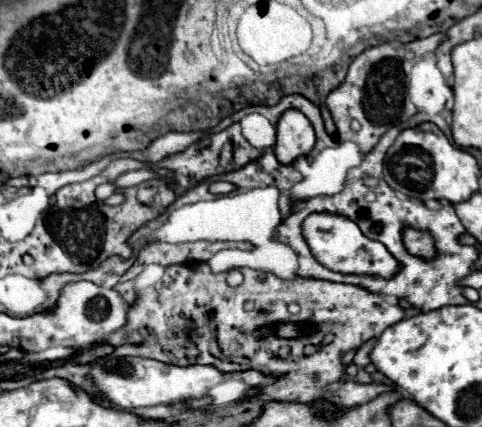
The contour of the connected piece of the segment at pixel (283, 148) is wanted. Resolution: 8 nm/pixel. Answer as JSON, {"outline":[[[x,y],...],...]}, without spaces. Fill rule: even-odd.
{"outline":[[[288,109],[276,125],[274,153],[282,165],[292,165],[298,157],[314,149],[316,137],[312,123],[296,109]]]}

